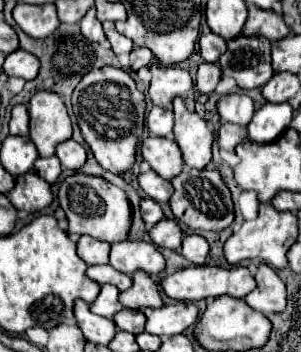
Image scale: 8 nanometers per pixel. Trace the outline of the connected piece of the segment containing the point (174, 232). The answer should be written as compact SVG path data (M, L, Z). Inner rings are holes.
M159 220L151 230L149 230L149 236L153 240L155 246L161 246L161 248L171 248L171 250L177 250L181 246L181 228L177 226L175 220Z

